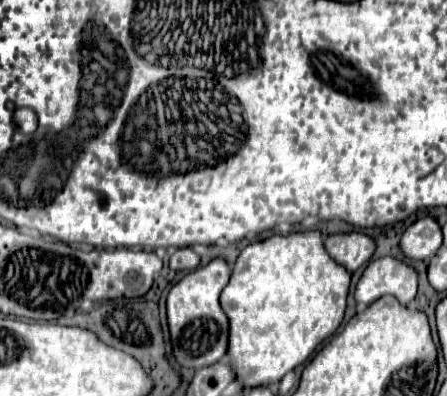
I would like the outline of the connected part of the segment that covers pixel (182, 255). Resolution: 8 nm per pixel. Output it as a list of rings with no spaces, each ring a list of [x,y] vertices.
[[[189,248],[177,250],[171,256],[171,262],[169,262],[171,270],[187,270],[187,268],[193,270],[193,268],[197,268],[197,264],[199,264],[199,256],[193,250],[189,250]]]

